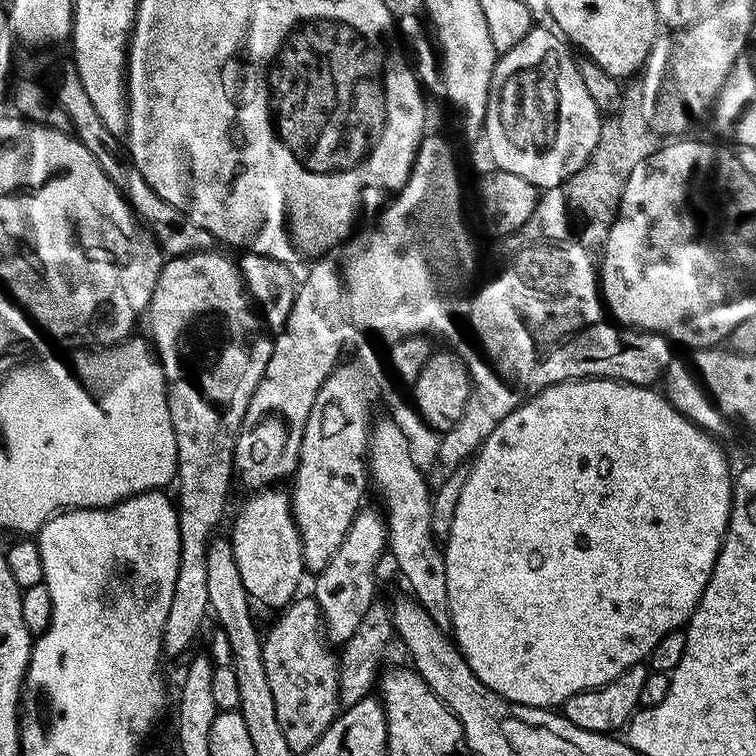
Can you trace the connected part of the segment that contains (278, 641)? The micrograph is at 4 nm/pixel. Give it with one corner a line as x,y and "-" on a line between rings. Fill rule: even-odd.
297,595
277,615
280,617
262,640
262,666
266,666
270,694
274,694
274,714
278,714
278,726
282,726
286,746
290,746
293,754
310,750
326,734
342,708
338,686
340,661
326,637
324,616
315,595
304,595

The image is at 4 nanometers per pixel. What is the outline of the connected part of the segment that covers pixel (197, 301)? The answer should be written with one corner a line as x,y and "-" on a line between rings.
209,250
206,252
192,252
188,256
174,256
165,259
162,270
158,274
158,282
154,286
154,294
150,298
148,303
148,311
146,313
146,320
148,319
148,328
152,331
150,335
151,343
154,345
154,351
159,359
160,368
164,371
164,381
168,383
168,405
170,406
170,422
174,426
174,438
176,439
176,479
175,483
180,484
180,500
178,499
178,507
176,513
178,514
178,538
180,539
180,561
178,562
178,582
174,582
174,598
170,598
170,614
166,614
166,626
164,627
164,646
162,649
163,655
168,656
180,656
192,643
196,640
196,635
200,632
200,627
204,624
204,619
209,619
210,609
208,606
208,595
206,594
206,550
208,549
208,543
211,542
212,537
217,535
218,528
216,523
220,520
220,515
224,512
224,507
228,504
228,491
231,490
232,484
234,488
234,446
238,442
238,434
242,430
242,418
246,418
246,406
250,406
250,398
254,394
254,390
258,390
258,382
262,382
262,374
266,374
266,362
270,362
270,354
272,353
272,341
277,332
281,331
286,322
286,318
290,314
292,304
296,300
296,289
298,287
297,281
292,281
289,265
281,264
278,260
271,260
265,256
253,256
251,254
244,254
240,260
240,264
235,264
228,256
223,256
222,253
216,252
217,250

